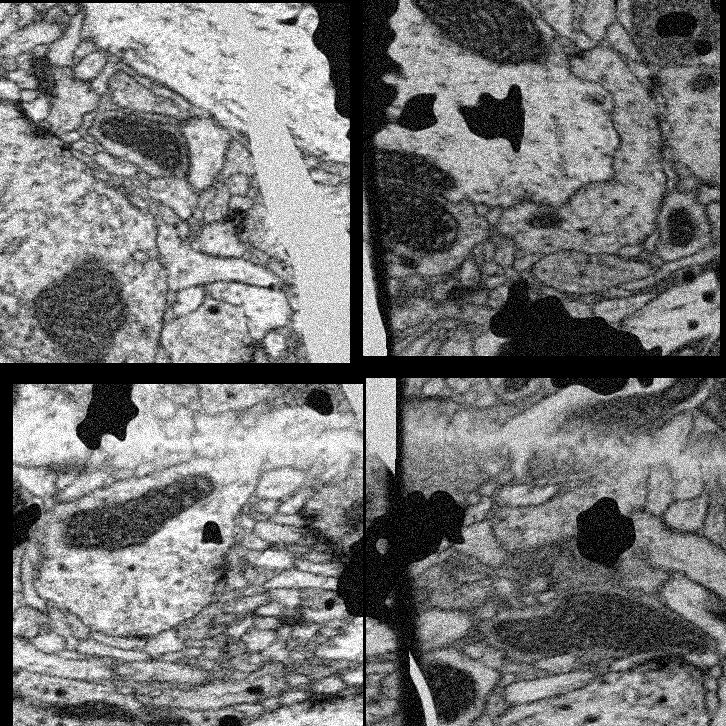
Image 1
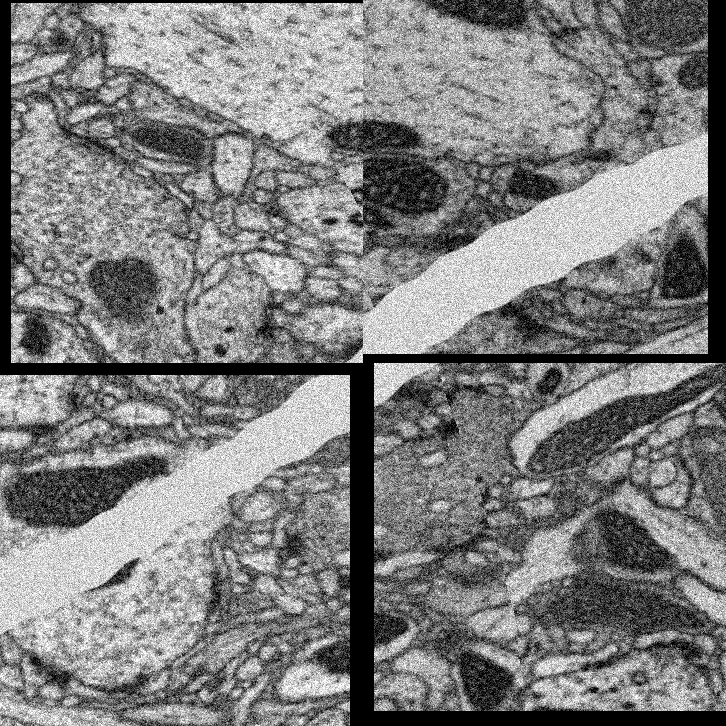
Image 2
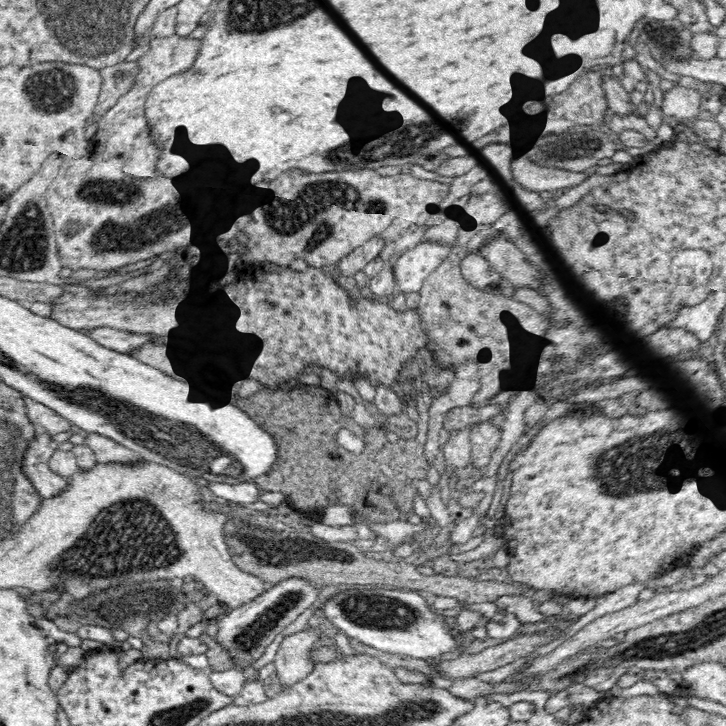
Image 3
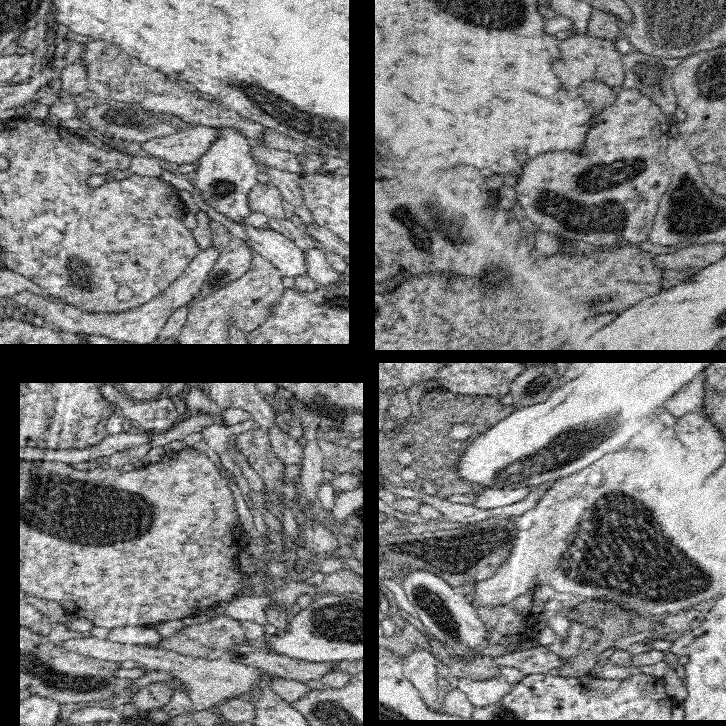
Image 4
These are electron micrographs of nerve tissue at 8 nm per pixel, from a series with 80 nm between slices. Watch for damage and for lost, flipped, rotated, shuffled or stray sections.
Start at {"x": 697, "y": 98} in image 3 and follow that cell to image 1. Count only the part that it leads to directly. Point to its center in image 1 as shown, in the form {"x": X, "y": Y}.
{"x": 91, "y": 319}

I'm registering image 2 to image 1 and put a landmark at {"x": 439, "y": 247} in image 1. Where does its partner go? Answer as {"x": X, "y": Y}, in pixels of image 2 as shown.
{"x": 426, "y": 212}

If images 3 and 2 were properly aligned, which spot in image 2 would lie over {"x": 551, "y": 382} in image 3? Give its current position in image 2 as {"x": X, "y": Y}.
{"x": 158, "y": 396}

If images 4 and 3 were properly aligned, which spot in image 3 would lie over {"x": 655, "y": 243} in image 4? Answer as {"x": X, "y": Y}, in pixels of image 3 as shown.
{"x": 49, "y": 272}

